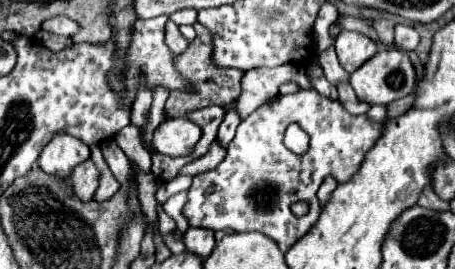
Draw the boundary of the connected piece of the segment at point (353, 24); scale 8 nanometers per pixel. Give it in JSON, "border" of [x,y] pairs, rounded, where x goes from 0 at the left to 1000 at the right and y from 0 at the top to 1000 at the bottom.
{"border":[[[745,59],[745,67],[736,74],[736,89],[732,89],[732,97],[741,97],[741,104],[763,104],[763,112],[785,112],[785,119],[793,119],[793,126],[811,134],[811,141],[826,156],[833,175],[840,171],[829,126],[820,119],[820,104],[815,104],[815,97],[807,97],[807,89],[802,89],[802,74],[793,74],[793,67],[776,67],[776,59]]]}

